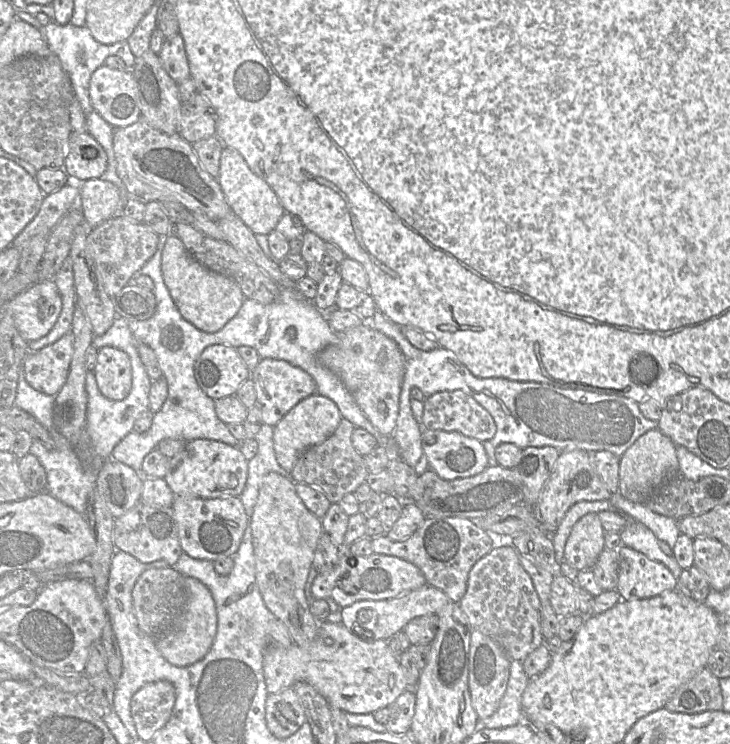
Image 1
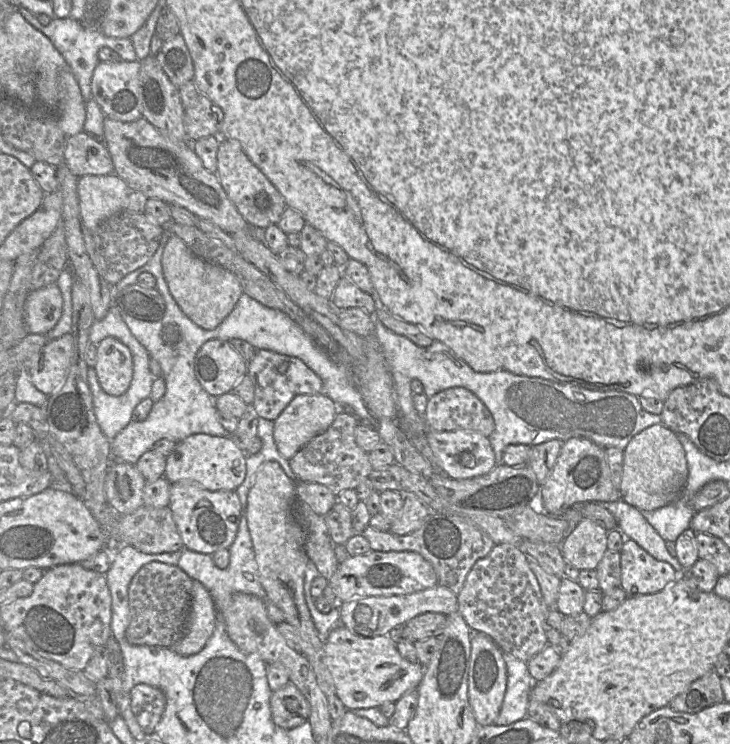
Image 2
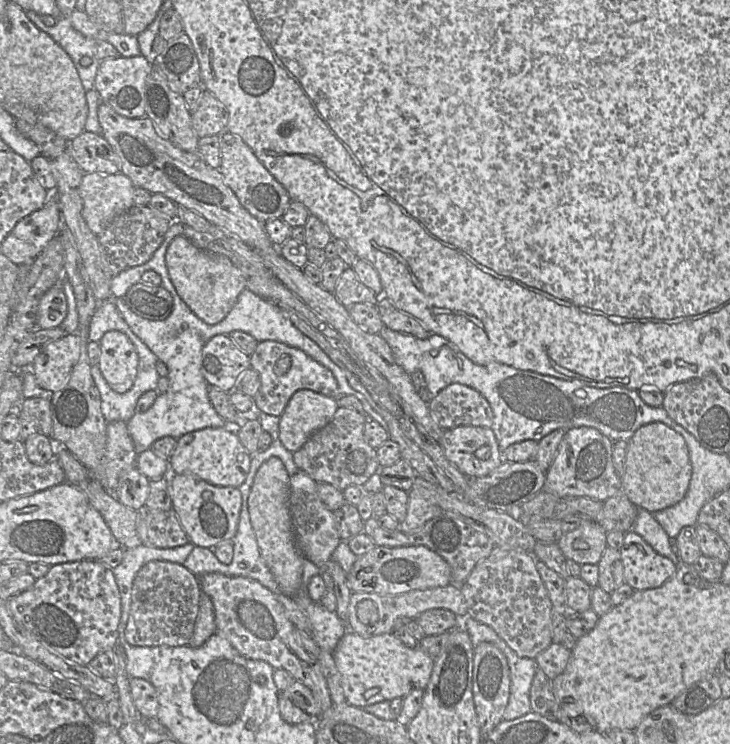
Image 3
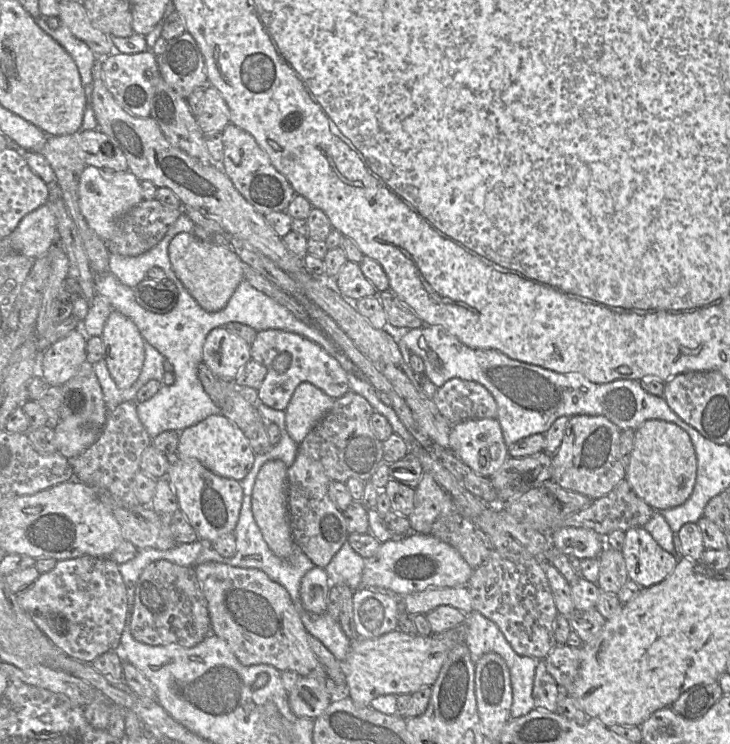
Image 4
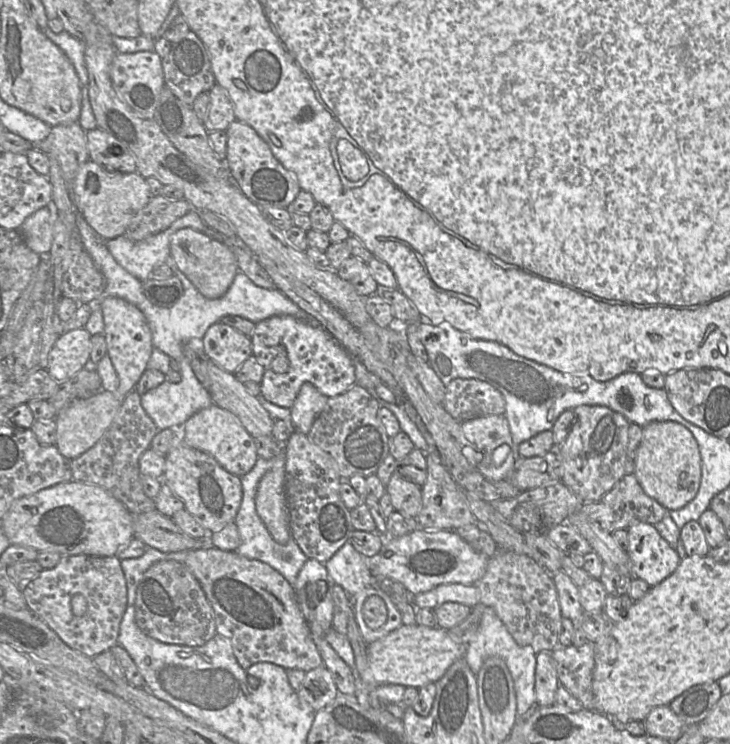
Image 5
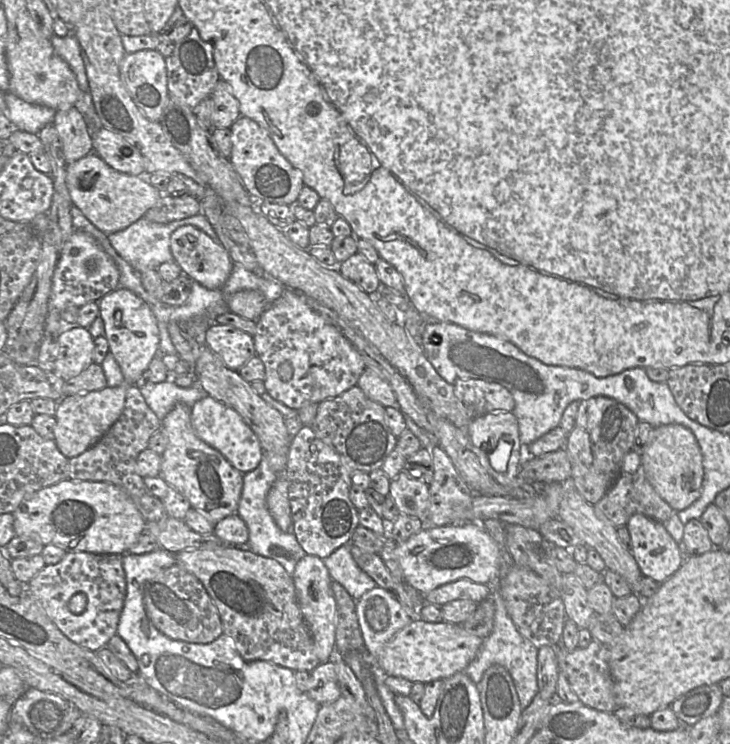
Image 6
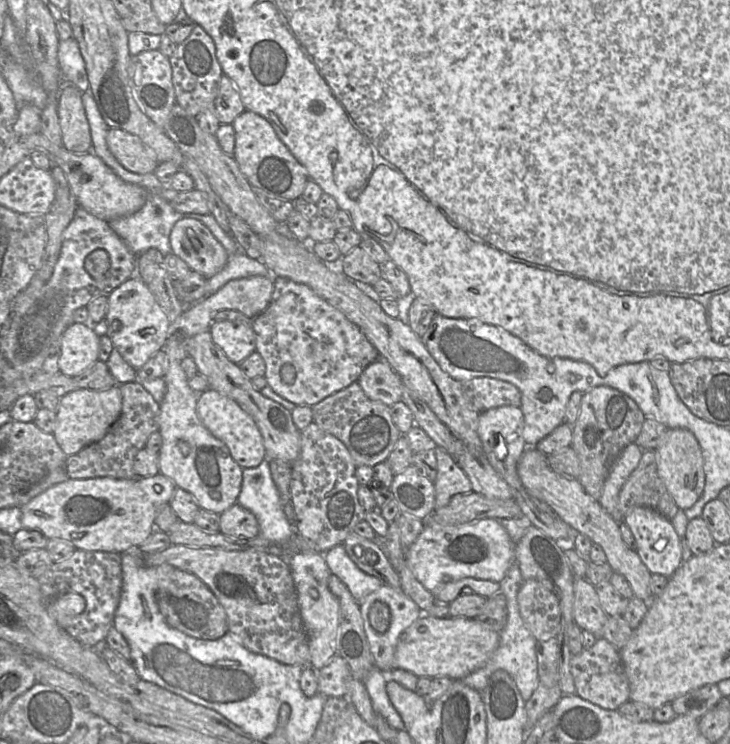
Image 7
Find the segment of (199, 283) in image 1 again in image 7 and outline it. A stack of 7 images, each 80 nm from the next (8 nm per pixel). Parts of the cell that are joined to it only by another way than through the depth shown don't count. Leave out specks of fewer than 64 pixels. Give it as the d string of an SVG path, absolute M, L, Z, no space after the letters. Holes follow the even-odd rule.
M182 218L174 224L170 245L172 253L207 279L221 271L229 257L212 232L194 218Z

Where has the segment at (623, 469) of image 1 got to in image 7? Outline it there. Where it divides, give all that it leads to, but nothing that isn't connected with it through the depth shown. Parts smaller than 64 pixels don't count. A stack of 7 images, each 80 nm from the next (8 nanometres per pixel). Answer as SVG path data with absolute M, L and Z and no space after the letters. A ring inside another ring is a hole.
M668 428L659 441L656 452L658 476L681 510L692 507L705 487L704 458L695 435L685 428Z

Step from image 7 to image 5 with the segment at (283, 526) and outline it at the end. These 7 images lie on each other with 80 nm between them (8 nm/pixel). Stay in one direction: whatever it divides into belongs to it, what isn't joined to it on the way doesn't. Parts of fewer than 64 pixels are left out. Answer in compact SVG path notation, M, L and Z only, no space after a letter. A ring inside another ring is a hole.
M285 450L281 451L277 456L271 459L258 457L253 468L248 473L241 476L242 500L234 519L240 535L240 545L235 551L246 558L257 559L267 563L275 570L277 570L294 587L297 575L303 567L304 563L307 561L308 557L303 553L303 551L292 537L285 544L277 543L272 538L265 524L257 514L255 505L255 496L257 493L259 481L262 476L267 471L271 470L272 467L283 467L283 469L285 469L285 463Z

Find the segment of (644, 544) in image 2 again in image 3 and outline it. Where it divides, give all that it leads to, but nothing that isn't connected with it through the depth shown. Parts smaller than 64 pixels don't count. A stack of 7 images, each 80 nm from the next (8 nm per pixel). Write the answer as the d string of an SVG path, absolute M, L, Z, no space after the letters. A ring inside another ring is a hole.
M638 507L637 516L631 530L640 535L657 553L670 559L677 566L679 557L670 547L670 538L654 518L653 513Z

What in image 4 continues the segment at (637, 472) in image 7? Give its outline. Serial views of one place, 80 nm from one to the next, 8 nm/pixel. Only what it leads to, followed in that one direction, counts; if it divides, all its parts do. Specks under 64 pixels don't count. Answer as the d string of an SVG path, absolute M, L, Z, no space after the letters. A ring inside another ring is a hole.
M624 479L605 496L592 500L587 508L566 517L552 532L563 527L578 527L592 529L601 536L607 536L615 530L626 532L633 527L643 527L655 511L636 495L628 481Z

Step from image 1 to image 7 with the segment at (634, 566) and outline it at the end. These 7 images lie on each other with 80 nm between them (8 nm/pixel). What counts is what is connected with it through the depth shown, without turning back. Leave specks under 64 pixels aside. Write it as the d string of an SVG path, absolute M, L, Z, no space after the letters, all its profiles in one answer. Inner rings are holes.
M633 507L626 512L624 522L636 540L636 551L652 574L671 577L682 564L681 539L671 521L648 507Z

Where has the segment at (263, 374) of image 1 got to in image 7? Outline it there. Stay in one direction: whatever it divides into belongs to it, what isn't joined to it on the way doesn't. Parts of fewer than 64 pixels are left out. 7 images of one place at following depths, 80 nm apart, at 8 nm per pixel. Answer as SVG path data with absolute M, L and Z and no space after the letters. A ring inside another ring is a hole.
M274 277L274 288L271 300L267 308L252 319L252 328L256 336L256 350L265 363L265 379L271 389L284 399L297 405L314 406L326 397L348 387L357 382L363 370L372 362L379 358L379 353L373 344L368 340L360 328L351 322L341 311L330 305L326 300L317 295L310 287L305 284L294 282L285 277Z

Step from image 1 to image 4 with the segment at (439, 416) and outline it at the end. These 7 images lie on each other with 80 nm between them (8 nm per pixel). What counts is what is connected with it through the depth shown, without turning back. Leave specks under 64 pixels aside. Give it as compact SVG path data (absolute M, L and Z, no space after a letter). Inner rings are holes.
M452 378L437 389L433 401L451 425L497 417L494 397L476 381Z

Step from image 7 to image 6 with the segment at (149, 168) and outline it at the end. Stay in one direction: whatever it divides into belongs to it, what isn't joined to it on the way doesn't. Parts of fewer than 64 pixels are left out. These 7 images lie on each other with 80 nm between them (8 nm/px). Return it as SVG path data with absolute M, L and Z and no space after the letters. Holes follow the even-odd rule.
M100 127L91 137L93 151L115 170L135 176L147 174L140 150L120 134Z

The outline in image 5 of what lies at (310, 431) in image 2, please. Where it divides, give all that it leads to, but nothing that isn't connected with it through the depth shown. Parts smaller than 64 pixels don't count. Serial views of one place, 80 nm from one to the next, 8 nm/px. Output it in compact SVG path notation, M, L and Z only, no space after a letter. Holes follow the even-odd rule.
M306 382L302 384L297 398L290 408L294 431L308 434L313 422L325 407L328 397Z

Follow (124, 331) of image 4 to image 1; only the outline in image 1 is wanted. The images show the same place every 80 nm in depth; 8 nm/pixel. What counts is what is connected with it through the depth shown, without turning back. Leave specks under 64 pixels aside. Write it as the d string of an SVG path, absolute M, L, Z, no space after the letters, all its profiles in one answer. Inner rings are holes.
M105 346L97 351L94 375L100 392L108 399L125 399L132 387L129 356L122 350Z

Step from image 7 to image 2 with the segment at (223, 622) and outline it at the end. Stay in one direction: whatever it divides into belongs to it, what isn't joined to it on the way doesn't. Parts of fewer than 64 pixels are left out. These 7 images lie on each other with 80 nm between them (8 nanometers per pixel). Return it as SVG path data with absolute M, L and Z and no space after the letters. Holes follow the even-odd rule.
M152 561L142 566L128 588L130 622L125 632L128 643L172 648L187 629L192 584L193 579L177 565Z

